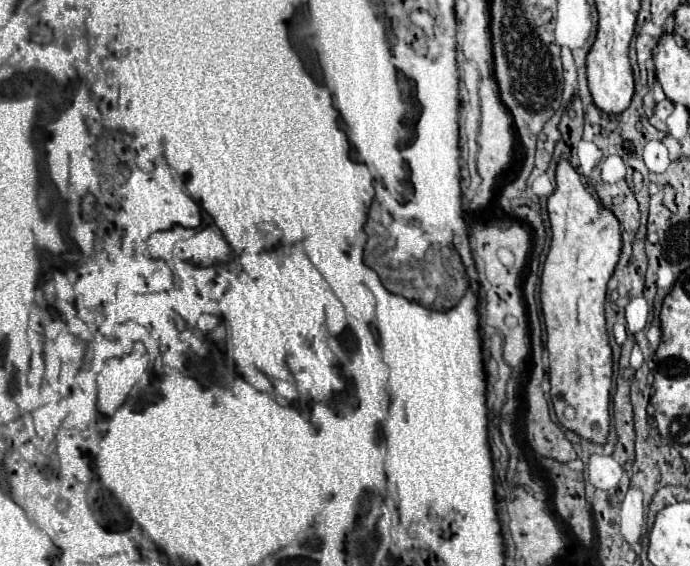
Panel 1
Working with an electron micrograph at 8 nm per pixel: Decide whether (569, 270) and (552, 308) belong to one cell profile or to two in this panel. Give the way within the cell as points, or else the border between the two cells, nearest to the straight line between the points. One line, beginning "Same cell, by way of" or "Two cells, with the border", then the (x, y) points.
Same cell, by way of (551, 295)

